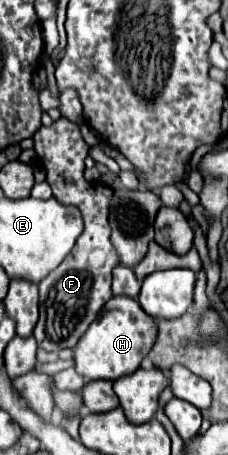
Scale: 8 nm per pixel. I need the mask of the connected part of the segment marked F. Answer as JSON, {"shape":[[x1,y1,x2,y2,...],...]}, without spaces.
{"shape":[[60,118,52,126,42,126,32,140,54,196,62,204,78,206,84,218,84,232,76,240,74,250,40,282,40,320,34,338,46,352,58,352,62,348,74,348,78,338,98,318,102,306,112,298,112,268,118,266,118,256,110,242,108,214,114,192,104,182,86,182,84,158,90,148,74,122]]}

